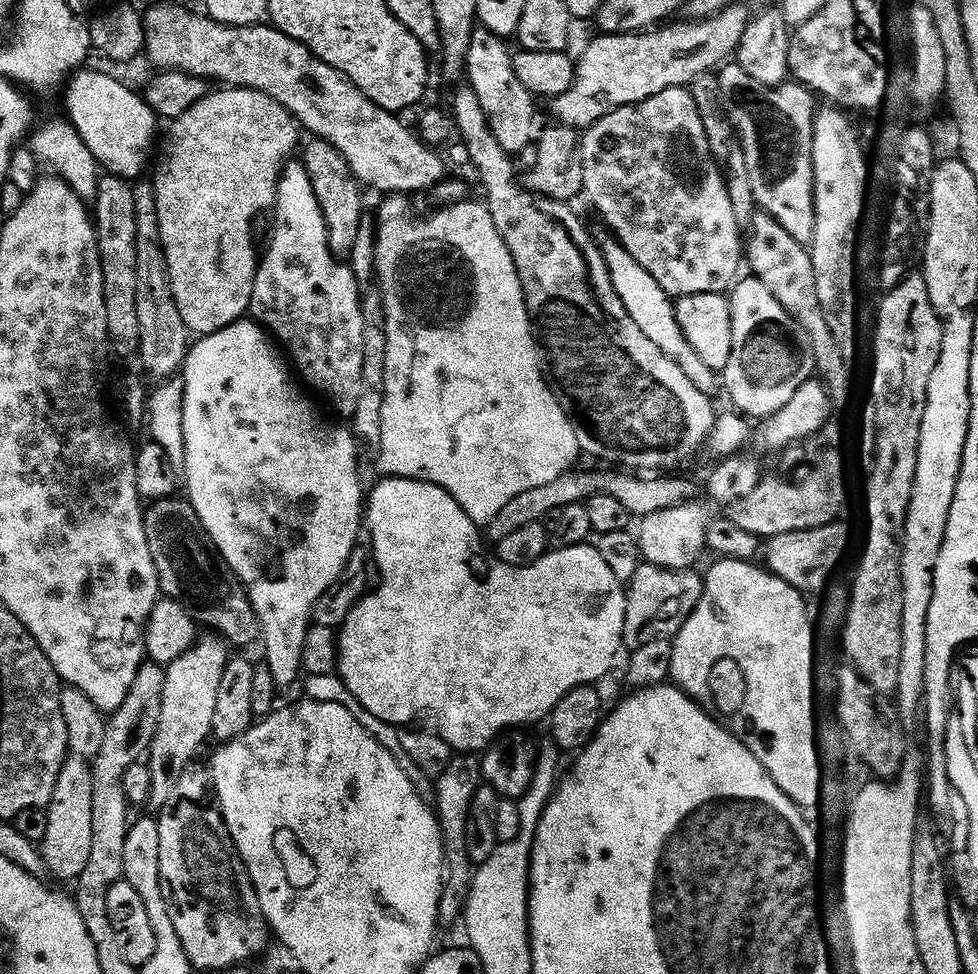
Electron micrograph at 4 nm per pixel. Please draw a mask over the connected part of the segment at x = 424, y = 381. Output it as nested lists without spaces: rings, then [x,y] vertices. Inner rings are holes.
[[[388,198],[378,212],[380,226],[376,234],[376,276],[380,279],[380,300],[382,305],[382,327],[385,338],[383,391],[380,399],[378,426],[380,426],[380,468],[388,478],[402,480],[423,480],[436,484],[452,495],[453,500],[468,513],[474,522],[488,522],[508,500],[516,498],[542,484],[550,483],[573,467],[577,445],[574,443],[556,401],[547,387],[528,369],[524,352],[520,349],[520,324],[522,328],[522,297],[520,283],[512,267],[512,256],[494,230],[483,203],[465,202],[441,207],[429,220],[419,220],[408,213],[403,199]]]

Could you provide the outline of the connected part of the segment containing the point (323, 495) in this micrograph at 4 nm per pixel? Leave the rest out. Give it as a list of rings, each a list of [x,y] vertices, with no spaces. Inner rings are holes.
[[[251,319],[235,320],[230,326],[197,339],[194,346],[189,347],[187,356],[184,357],[183,376],[184,463],[182,471],[184,471],[184,480],[182,476],[182,484],[183,487],[184,484],[188,487],[186,499],[196,511],[197,521],[206,533],[211,547],[218,553],[219,559],[226,565],[227,571],[239,581],[244,591],[248,593],[248,600],[252,603],[252,609],[256,611],[256,617],[260,623],[264,660],[268,663],[268,672],[272,675],[273,682],[280,688],[288,688],[295,682],[296,675],[302,672],[303,646],[310,631],[309,625],[304,625],[304,619],[309,619],[313,613],[316,599],[329,589],[330,585],[328,584],[335,580],[339,570],[341,572],[354,547],[352,542],[342,542],[346,538],[342,532],[354,531],[355,520],[336,518],[336,514],[344,504],[356,504],[360,500],[360,488],[356,485],[356,446],[352,442],[351,434],[346,429],[331,424],[304,397],[305,389],[294,379],[293,373],[290,371],[285,357],[278,351],[277,345],[273,343],[268,333]]]

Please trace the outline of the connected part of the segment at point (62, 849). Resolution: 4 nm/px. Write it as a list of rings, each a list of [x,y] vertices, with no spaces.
[[[79,758],[65,760],[46,809],[46,838],[38,846],[47,875],[74,882],[82,870],[86,870],[86,861],[90,858],[90,841],[94,834],[93,804],[94,788],[89,761]]]

